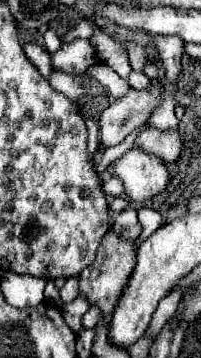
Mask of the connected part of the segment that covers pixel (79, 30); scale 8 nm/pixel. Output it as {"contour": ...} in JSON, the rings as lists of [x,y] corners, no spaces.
{"contour":[[[82,20],[80,24],[76,24],[76,26],[74,26],[74,30],[72,30],[72,32],[68,32],[68,34],[66,34],[66,40],[68,40],[68,42],[70,42],[70,40],[74,40],[74,38],[86,38],[86,40],[88,40],[90,36],[92,36],[92,28],[90,28],[90,24],[88,24],[86,20]]]}

